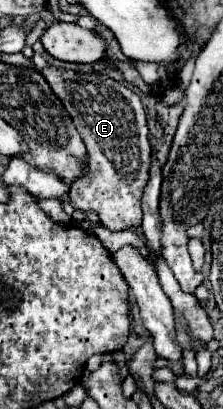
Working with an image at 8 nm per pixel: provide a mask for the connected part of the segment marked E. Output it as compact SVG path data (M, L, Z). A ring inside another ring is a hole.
M47 66L41 74L45 74L45 80L53 86L53 92L67 108L87 146L89 174L71 186L69 196L73 206L85 212L97 212L101 224L113 232L141 226L141 196L149 180L153 154L139 96L107 76L77 74L55 66Z

